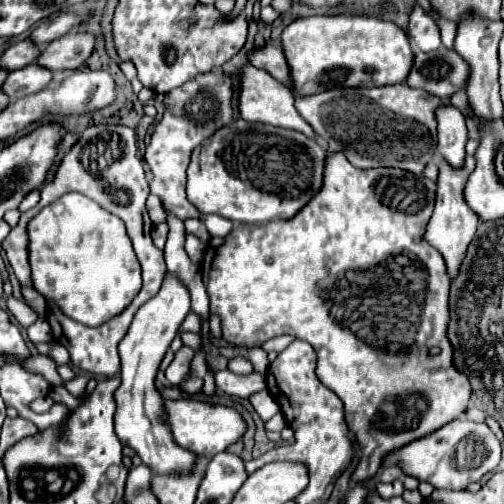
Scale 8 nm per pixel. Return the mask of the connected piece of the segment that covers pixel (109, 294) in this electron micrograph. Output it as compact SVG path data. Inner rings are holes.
M67 193L27 225L33 287L67 317L99 327L119 315L141 289L141 267L125 223L81 193Z

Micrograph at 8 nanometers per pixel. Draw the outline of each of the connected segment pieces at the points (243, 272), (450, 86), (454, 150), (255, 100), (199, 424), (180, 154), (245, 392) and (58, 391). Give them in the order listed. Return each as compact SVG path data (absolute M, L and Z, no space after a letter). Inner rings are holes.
M329 153L327 163L325 163L323 187L311 199L311 203L307 203L289 221L271 221L265 225L235 225L233 231L217 247L215 257L209 265L209 271L203 271L203 283L207 287L207 295L211 301L211 315L221 317L223 339L227 343L255 347L277 335L293 335L293 337L299 337L311 343L311 347L317 351L317 367L315 367L317 377L325 387L335 391L339 399L345 403L347 423L357 437L359 465L353 473L353 483L359 483L359 481L365 481L377 475L377 471L383 465L383 455L389 455L391 451L397 451L399 447L405 447L407 443L421 439L423 435L429 435L431 431L437 431L445 423L451 423L451 419L457 419L459 415L463 415L471 403L471 383L467 379L467 373L457 371L453 363L453 347L451 347L451 341L447 339L449 277L445 271L445 261L439 255L439 251L433 249L423 239L425 225L433 213L433 201L435 201L435 183L427 177L419 177L403 169L361 171L361 169L355 169L347 161L347 157L343 157L341 153ZM429 347L439 347L441 353L437 357L429 357L427 355Z
M441 47L431 53L415 53L415 63L407 77L407 85L449 99L453 93L467 87L467 79L469 63L463 61L457 51Z
M447 103L447 107L439 107L437 121L439 121L437 151L451 167L461 169L465 163L465 143L467 143L465 119L457 107Z
M257 67L243 69L243 87L241 87L241 97L239 97L239 111L241 111L241 117L251 121L251 123L269 123L275 127L297 129L297 131L305 133L307 137L319 139L315 135L313 127L297 113L297 109L293 105L293 93L263 69L257 69Z
M177 399L177 401L165 401L165 411L175 441L181 447L189 449L191 453L205 455L209 459L225 451L229 445L237 443L247 431L247 423L241 417L241 413L229 405L215 405L201 399Z
M215 69L197 75L195 79L191 79L191 83L183 83L183 87L177 87L175 91L165 95L165 113L151 135L151 143L145 151L145 161L151 169L151 193L163 201L167 213L179 217L181 221L191 217L203 219L203 213L197 211L197 207L189 203L185 195L185 171L191 161L191 151L195 151L195 147L199 147L199 143L207 139L207 135L213 135L219 127L235 121L231 105L233 91L233 79L225 71Z
M223 369L223 371L215 371L215 385L227 395L247 399L249 395L265 389L265 379L261 373L251 373L243 377L243 375L231 373L229 369Z
M63 386L53 387L49 394L48 394L55 402L60 402L65 404L70 410L75 409L75 407L78 407L82 400L78 399L77 397L74 397L71 395L67 389Z

